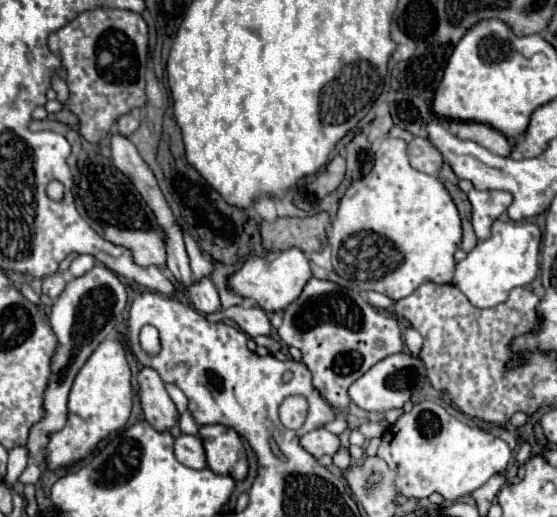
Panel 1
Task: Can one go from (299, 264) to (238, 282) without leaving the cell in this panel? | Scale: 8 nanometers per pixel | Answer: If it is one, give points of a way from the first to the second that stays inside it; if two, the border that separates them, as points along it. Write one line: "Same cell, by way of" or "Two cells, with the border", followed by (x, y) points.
Same cell, by way of (259, 290)

